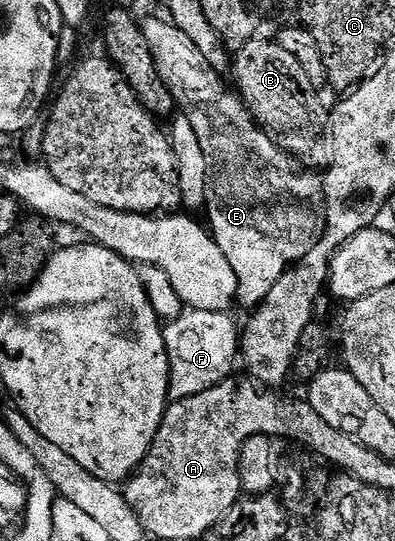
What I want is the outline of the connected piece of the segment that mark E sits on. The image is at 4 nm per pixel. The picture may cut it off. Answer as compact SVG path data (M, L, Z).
M161 18L143 19L146 44L150 44L150 52L154 56L158 76L162 76L162 84L166 84L170 96L174 96L179 113L190 120L195 135L202 143L202 153L206 156L208 169L206 226L237 276L235 305L245 306L245 311L251 312L262 300L266 300L270 288L278 284L288 267L301 262L306 252L310 252L310 248L314 248L314 244L322 240L328 228L324 178L317 171L303 166L291 154L287 154L256 123L248 107L240 101L239 93L233 92L230 86L228 91L227 84L220 79L223 78L221 71L214 69L210 60L202 56L198 44L194 44L194 40L190 40L190 36L186 36L186 32L182 32L171 20Z

